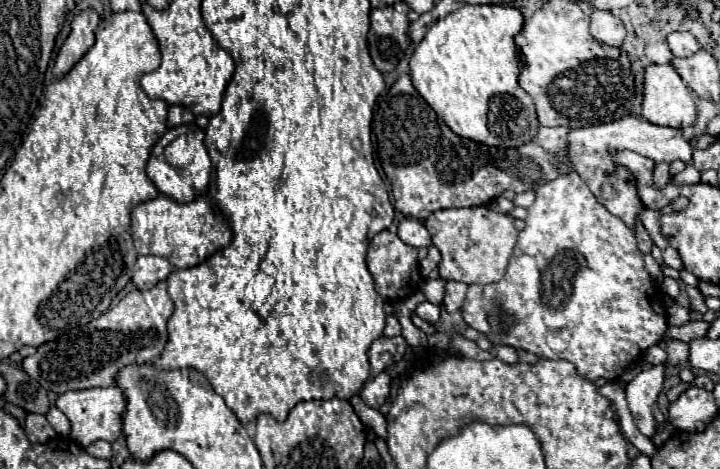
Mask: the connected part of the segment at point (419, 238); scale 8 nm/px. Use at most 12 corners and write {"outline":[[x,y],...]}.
{"outline":[[405,217],[397,235],[411,247],[429,247],[425,225]]}

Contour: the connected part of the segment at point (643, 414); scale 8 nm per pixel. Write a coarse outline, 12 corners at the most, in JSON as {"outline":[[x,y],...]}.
{"outline":[[653,365],[625,385],[637,429],[655,445],[673,433],[659,429],[653,403],[663,389],[665,367]]}

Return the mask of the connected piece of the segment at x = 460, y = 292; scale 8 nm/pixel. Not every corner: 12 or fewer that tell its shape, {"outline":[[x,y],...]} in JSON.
{"outline":[[459,281],[445,283],[443,309],[461,309],[467,285]]}

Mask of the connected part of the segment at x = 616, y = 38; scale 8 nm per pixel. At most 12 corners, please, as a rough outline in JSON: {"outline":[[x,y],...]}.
{"outline":[[611,11],[591,13],[591,35],[619,47],[625,39],[623,21]]}

